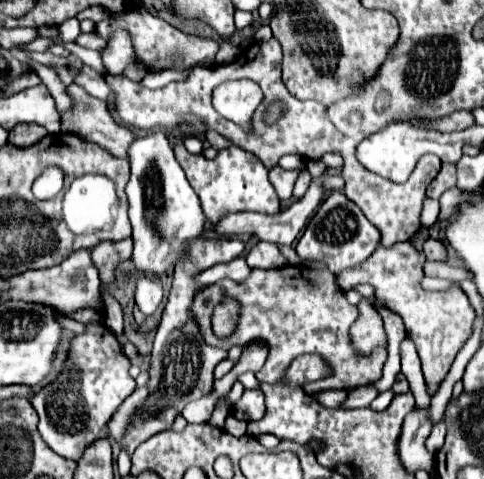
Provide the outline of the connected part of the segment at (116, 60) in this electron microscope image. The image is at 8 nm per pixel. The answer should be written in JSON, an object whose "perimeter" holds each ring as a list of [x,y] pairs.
{"perimeter":[[[117,30],[115,38],[109,38],[102,51],[102,61],[111,74],[122,74],[125,68],[137,60],[131,36],[127,30]]]}

